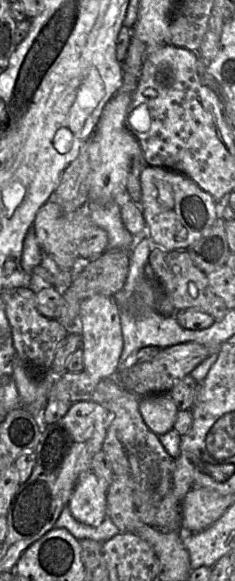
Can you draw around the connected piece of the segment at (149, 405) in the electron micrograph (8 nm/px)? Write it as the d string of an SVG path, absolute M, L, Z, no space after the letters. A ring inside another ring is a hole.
M169 393L152 394L139 399L139 412L148 429L157 436L173 429L178 408Z

